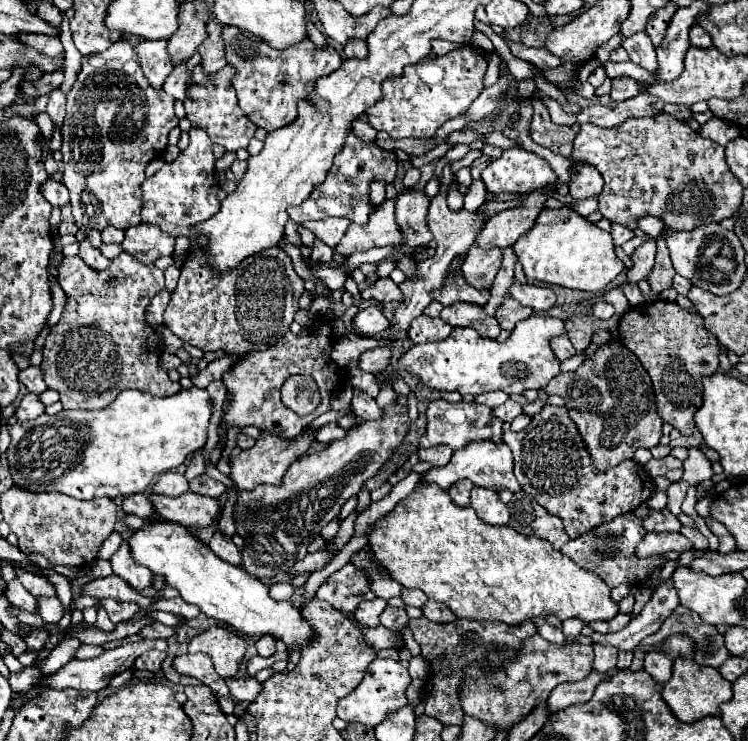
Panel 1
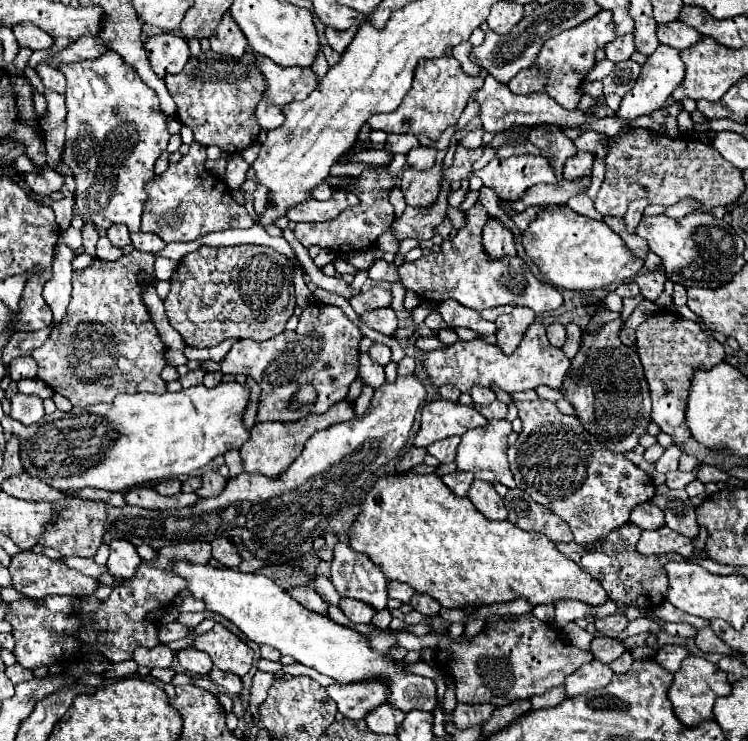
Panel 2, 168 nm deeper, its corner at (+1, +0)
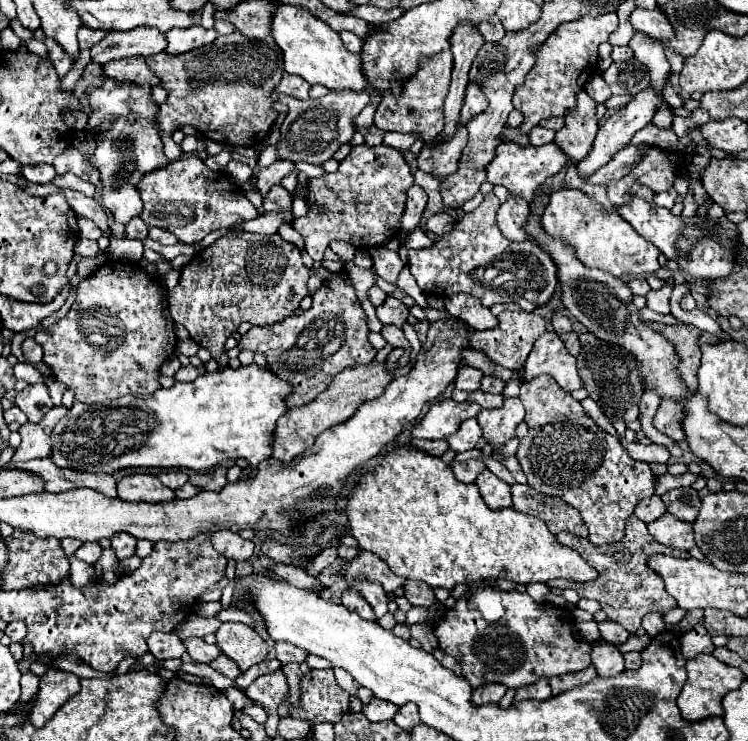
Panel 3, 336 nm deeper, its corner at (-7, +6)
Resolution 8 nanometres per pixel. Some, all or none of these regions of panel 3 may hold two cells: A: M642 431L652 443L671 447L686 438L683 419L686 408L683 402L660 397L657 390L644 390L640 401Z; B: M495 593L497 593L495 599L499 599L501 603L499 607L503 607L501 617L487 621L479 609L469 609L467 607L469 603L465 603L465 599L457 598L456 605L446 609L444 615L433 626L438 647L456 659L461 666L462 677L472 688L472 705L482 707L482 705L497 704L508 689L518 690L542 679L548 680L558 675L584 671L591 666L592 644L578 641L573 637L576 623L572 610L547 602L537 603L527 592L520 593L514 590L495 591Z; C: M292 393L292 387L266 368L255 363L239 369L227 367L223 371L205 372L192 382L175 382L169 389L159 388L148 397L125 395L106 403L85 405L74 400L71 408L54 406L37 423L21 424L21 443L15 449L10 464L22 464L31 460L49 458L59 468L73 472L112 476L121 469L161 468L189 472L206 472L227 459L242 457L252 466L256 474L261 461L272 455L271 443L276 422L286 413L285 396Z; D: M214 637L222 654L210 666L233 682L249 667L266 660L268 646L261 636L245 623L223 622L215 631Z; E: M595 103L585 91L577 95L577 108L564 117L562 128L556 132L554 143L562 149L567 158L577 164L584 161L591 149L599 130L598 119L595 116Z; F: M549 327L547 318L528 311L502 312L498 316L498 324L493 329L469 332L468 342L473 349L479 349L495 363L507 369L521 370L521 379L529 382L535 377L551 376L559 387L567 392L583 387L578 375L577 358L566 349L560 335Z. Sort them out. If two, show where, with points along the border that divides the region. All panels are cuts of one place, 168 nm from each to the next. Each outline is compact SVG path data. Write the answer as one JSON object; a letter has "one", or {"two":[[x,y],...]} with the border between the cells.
{"A":{"two":[[662,398],[653,415],[652,424],[677,443]]},"B":{"two":[[507,689],[499,683],[485,683],[472,690]]},"C":{"two":[[68,408],[49,433],[50,447],[48,457]]},"D":{"two":[[222,654],[228,656],[242,671]]},"E":"one","F":{"two":[[547,327],[534,341],[532,349],[525,357],[521,369]]}}

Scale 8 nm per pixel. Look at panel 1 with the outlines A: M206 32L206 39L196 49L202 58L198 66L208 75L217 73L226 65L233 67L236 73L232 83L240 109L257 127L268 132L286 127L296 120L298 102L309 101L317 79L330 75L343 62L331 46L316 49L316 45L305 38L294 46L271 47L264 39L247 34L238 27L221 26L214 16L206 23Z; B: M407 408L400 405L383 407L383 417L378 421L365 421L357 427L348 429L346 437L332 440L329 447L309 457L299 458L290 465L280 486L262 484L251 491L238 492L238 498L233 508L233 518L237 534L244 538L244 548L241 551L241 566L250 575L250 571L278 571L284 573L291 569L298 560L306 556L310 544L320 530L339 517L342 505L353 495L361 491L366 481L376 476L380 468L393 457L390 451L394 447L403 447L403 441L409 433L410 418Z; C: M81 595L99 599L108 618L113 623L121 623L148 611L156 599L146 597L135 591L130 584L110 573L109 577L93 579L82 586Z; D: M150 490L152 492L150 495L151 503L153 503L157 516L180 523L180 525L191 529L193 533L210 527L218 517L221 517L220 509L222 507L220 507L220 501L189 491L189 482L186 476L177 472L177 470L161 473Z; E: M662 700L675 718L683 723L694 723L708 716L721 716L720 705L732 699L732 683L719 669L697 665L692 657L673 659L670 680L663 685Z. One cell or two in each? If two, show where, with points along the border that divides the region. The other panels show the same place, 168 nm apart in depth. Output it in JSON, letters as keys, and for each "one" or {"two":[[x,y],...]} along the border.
{"A":{"two":[[222,26],[220,38],[224,45],[224,58],[227,64]]},"B":"one","C":{"two":[[101,601],[108,597],[134,602],[142,611]]},"D":{"two":[[188,491],[186,490],[177,496],[152,493]]},"E":"one"}

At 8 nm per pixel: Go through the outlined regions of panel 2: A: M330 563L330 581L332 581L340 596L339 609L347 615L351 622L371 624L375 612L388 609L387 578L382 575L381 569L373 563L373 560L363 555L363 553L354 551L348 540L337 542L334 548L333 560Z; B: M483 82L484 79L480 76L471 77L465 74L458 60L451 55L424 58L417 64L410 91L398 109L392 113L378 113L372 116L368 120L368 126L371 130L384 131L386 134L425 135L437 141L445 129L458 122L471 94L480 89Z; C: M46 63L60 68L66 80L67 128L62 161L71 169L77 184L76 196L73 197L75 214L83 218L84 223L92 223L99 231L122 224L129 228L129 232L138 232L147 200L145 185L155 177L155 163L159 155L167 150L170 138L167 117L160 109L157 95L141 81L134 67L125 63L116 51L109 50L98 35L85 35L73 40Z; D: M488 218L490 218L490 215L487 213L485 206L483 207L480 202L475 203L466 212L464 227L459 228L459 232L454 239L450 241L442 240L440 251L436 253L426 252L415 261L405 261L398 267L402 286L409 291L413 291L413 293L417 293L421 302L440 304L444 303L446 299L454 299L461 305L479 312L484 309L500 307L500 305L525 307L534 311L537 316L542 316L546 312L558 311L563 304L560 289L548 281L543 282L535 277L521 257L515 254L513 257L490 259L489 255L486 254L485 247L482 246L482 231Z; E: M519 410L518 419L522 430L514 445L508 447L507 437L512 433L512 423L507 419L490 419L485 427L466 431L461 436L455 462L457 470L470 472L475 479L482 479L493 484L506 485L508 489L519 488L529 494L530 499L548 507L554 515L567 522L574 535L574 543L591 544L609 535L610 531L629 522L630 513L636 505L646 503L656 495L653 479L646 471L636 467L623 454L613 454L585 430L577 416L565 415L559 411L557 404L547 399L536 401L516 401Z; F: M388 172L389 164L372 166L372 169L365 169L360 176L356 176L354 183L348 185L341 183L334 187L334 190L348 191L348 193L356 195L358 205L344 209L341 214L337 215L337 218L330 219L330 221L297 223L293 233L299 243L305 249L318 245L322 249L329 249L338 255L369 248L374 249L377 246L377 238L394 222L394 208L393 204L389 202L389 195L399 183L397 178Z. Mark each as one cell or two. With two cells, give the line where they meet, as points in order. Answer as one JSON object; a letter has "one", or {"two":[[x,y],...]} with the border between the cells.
{"A":{"two":[[340,598],[344,596],[364,601],[376,611]]},"B":"one","C":{"two":[[108,50],[95,59],[64,61],[60,67]]},"D":"one","E":{"two":[[508,447],[505,453],[516,487]]},"F":"one"}

